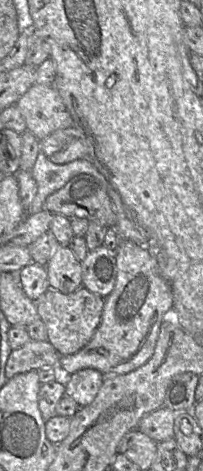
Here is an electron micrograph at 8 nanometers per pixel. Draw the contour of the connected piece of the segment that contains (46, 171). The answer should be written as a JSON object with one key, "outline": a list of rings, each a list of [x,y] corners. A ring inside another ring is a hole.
{"outline":[[[39,151],[31,175],[37,183],[34,200],[26,209],[26,216],[44,210],[46,198],[62,188],[71,178],[89,174],[97,178],[106,188],[109,181],[88,159],[76,159],[65,164],[55,164]]]}

